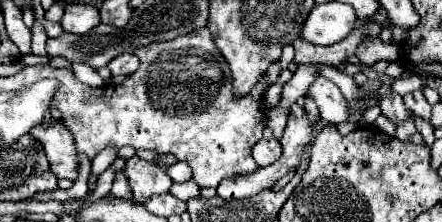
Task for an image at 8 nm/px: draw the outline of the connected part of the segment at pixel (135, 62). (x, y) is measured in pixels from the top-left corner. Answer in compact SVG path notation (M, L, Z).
M125 53L125 55L119 55L113 61L109 61L107 67L111 69L113 77L117 77L117 75L131 75L139 67L139 59L135 55L131 55L131 53Z

